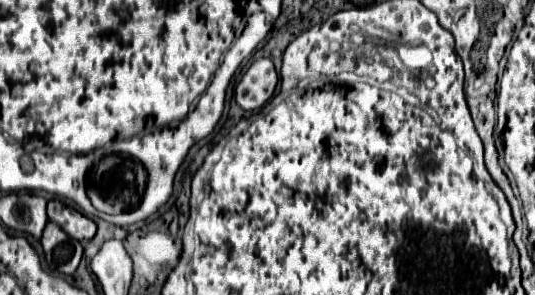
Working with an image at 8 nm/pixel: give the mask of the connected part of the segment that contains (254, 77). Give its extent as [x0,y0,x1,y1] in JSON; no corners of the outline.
[235,59,279,111]

